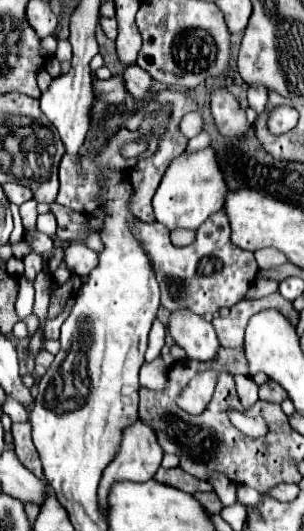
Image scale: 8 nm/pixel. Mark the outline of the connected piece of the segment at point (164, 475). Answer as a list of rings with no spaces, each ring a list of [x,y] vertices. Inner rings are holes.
[[[175,467],[175,469],[159,469],[155,473],[155,481],[163,483],[163,485],[171,485],[171,487],[177,487],[185,493],[197,493],[197,491],[211,491],[211,483],[209,481],[201,481],[189,473],[185,473],[183,469]]]

